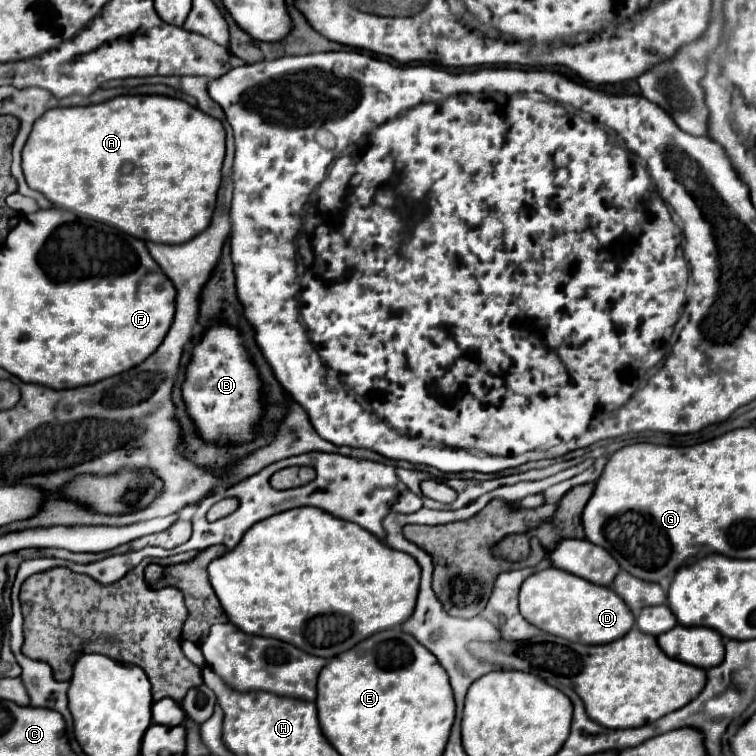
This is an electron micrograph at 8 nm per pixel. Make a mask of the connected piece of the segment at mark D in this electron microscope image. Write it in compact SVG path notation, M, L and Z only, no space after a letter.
M558 568L540 570L524 580L520 588L520 614L540 630L578 644L608 644L628 634L634 626L634 614L614 590Z

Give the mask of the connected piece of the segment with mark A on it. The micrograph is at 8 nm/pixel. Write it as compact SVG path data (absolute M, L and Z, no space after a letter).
M116 96L112 100L92 104L92 106L74 106L74 108L58 108L58 110L48 110L38 122L34 124L34 130L30 132L30 138L26 140L26 146L22 150L22 170L26 176L26 182L30 188L46 194L46 198L64 210L70 210L78 214L80 218L90 218L104 222L108 226L114 226L130 236L150 240L150 242L162 242L162 244L178 244L194 238L194 234L200 234L212 218L214 204L216 204L216 192L220 186L220 170L222 170L222 160L226 154L226 132L222 122L216 118L210 118L202 114L198 108L190 106L188 102L180 98L170 98L170 96Z

